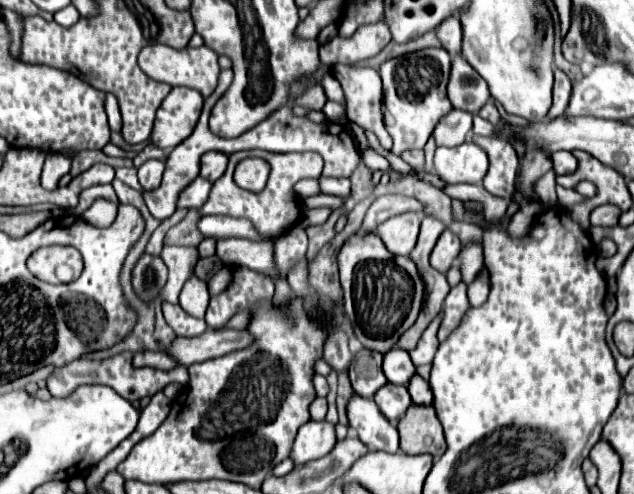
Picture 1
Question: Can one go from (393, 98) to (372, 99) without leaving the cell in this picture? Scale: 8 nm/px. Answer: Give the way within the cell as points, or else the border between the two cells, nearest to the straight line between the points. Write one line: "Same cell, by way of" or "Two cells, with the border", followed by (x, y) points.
Two cells, with the border (378, 70), (383, 84), (384, 124), (386, 130), (390, 133), (390, 136), (393, 140), (393, 146), (390, 151)

